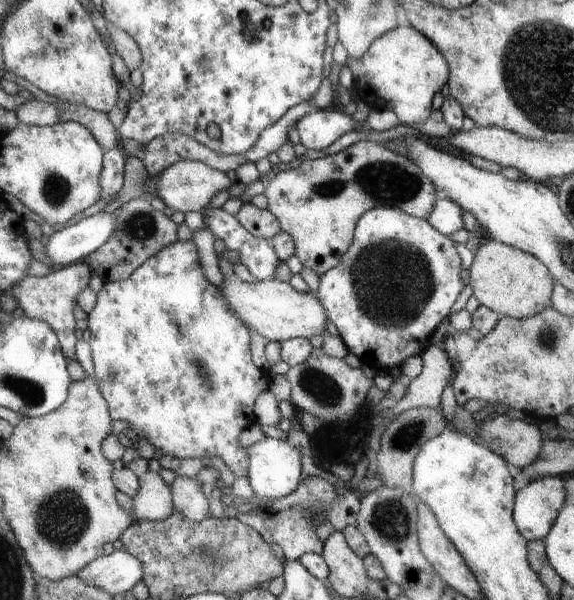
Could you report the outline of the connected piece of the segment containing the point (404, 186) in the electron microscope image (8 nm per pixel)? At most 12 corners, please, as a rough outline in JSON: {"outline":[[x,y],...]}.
{"outline":[[371,138],[265,179],[269,211],[318,277],[376,206],[438,199]]}

